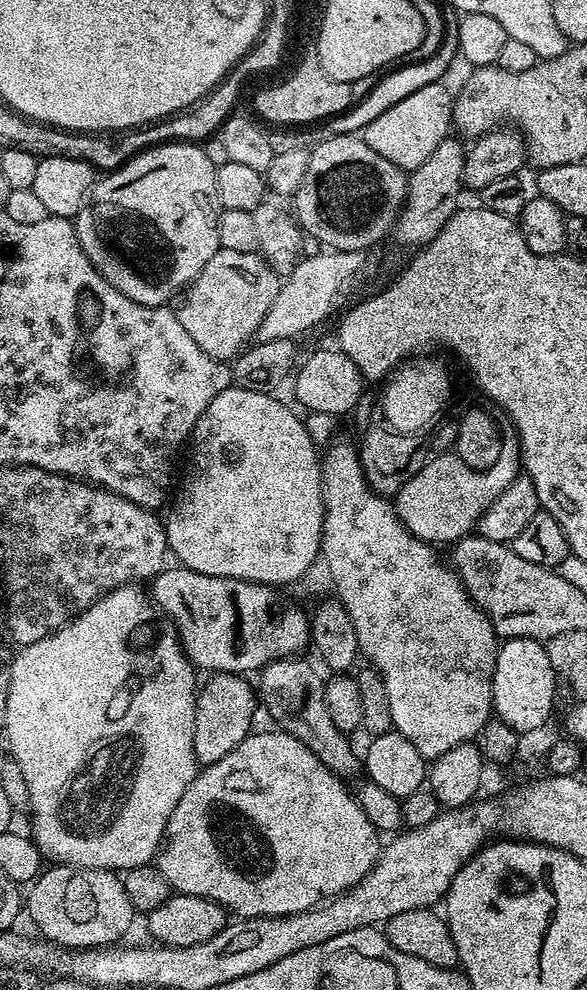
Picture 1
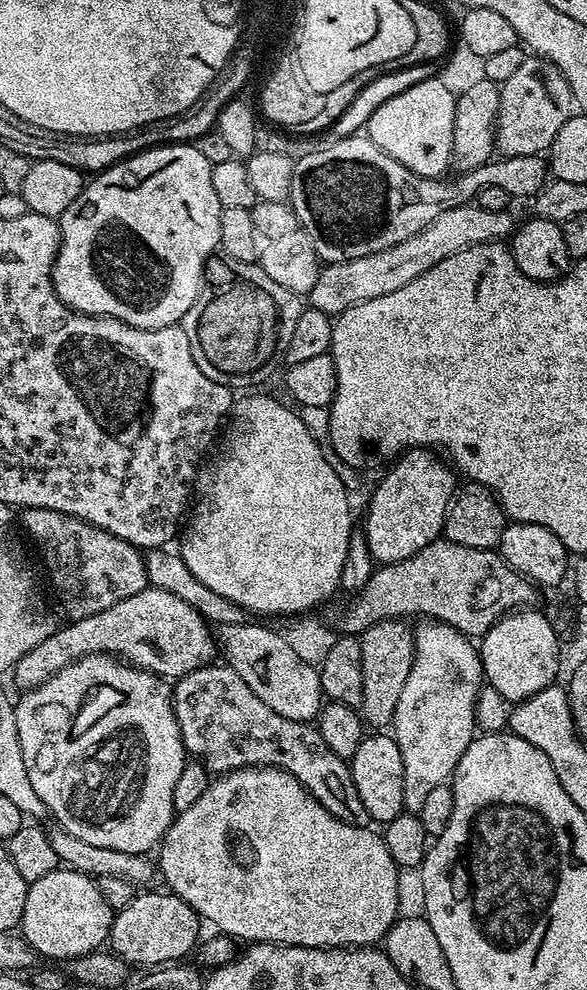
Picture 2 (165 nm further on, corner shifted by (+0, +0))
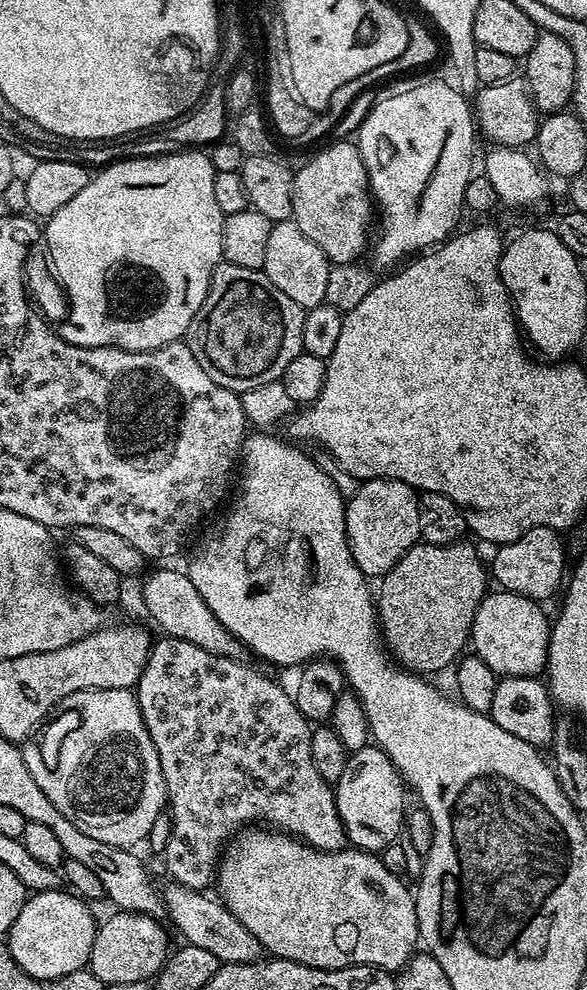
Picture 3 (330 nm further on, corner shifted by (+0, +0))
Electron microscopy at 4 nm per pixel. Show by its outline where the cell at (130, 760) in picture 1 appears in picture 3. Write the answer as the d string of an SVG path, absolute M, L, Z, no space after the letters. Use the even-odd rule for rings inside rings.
M87 688L70 694L35 739L23 745L22 751L34 782L42 786L42 794L58 806L67 820L73 820L82 834L90 834L98 842L131 849L139 840L147 841L154 818L165 811L166 793L158 750L154 750L131 688ZM70 712L78 716L76 728L60 738L54 762L40 764L40 758L46 758L46 730Z

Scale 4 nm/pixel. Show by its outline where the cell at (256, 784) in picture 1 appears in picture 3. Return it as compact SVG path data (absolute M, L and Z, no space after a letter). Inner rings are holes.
M249 826L232 837L222 854L214 881L215 887L220 887L219 899L228 907L230 914L234 914L234 918L238 918L238 922L242 922L242 926L246 926L246 930L250 930L250 934L258 938L261 949L265 953L272 952L268 954L273 957L293 960L322 970L338 970L355 964L370 964L374 968L383 968L386 972L396 974L417 951L420 931L416 925L416 902L413 893L404 885L405 881L401 877L390 874L390 870L386 870L386 866L375 852L362 852L351 846L345 846L341 852L323 852L311 843L279 830L269 830L264 826Z

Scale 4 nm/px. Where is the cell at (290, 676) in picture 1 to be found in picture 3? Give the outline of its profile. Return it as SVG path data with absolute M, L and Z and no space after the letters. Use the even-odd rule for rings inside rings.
M160 566L157 572L143 577L144 608L152 615L152 620L161 628L164 636L173 636L182 642L194 642L194 646L202 646L202 650L210 650L210 654L225 656L231 660L239 660L246 649L239 640L234 639L228 630L214 618L210 606L194 590L194 582L190 582L187 571Z

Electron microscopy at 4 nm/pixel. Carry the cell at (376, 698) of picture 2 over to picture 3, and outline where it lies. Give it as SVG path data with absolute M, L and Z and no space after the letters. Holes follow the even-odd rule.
M417 542L379 581L380 592L375 597L376 614L382 639L401 668L417 674L451 669L469 647L474 614L480 600L489 591L490 572L480 556L465 542L425 544Z

